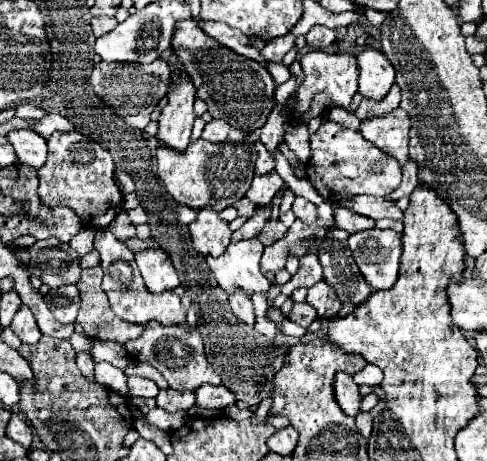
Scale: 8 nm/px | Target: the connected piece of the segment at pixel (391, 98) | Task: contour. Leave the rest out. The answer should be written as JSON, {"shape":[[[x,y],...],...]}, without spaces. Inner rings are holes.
{"shape":[[[394,83],[392,89],[388,91],[388,95],[386,95],[384,99],[380,99],[380,101],[376,101],[376,99],[368,99],[368,97],[362,99],[362,103],[360,103],[358,109],[354,111],[354,115],[356,115],[358,119],[382,117],[382,115],[392,113],[392,111],[398,107],[398,103],[400,103],[400,89],[398,89],[398,85]]]}

